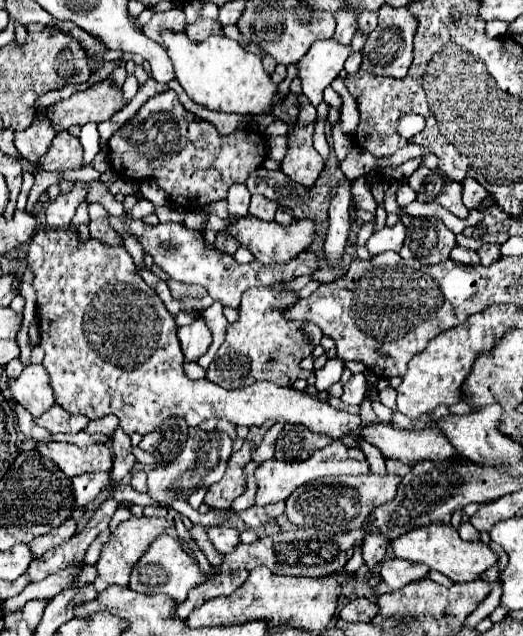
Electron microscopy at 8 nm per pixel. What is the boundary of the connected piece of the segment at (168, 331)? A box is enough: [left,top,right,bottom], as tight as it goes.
[27,229,457,465]

